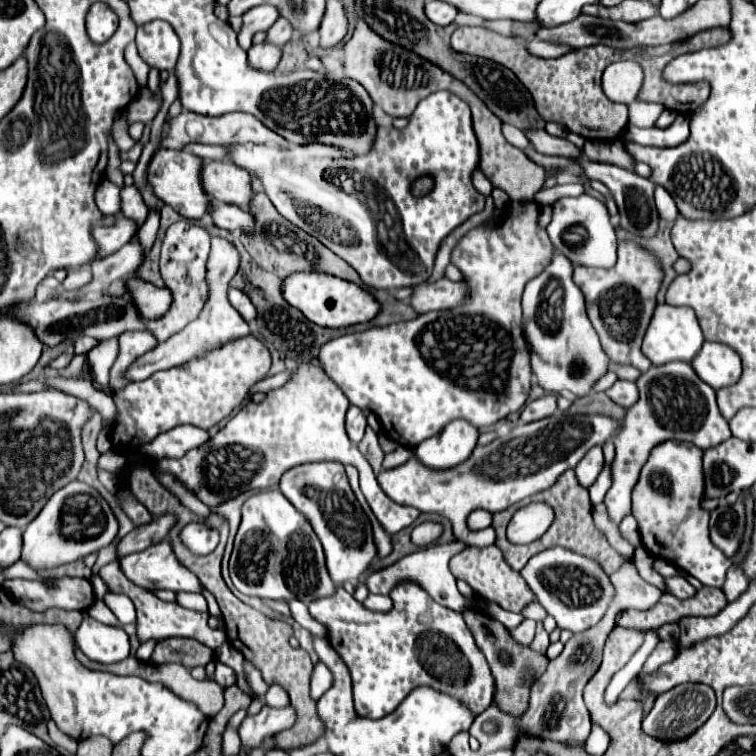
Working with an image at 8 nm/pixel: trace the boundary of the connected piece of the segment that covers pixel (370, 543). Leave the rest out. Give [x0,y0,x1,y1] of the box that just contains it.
[280,462,378,584]

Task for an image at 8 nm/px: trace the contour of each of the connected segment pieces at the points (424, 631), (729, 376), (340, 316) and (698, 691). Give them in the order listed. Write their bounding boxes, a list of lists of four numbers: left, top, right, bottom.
[[308,580,496,718],[692,342,742,390],[282,272,380,328],[642,684,716,742]]

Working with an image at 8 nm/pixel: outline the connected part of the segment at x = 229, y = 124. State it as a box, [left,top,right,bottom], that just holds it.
[162,110,288,148]

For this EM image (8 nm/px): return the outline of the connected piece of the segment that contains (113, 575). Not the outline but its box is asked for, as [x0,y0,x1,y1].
[100,562,226,650]

